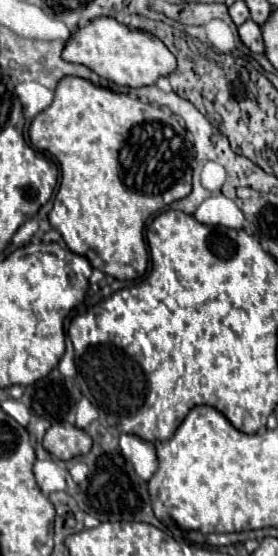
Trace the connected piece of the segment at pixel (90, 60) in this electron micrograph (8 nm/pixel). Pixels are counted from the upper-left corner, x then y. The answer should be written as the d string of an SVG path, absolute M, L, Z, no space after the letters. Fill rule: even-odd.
M110 17L94 19L88 27L78 29L68 39L62 51L62 59L70 63L86 65L96 75L116 85L128 85L128 87L156 85L160 77L166 77L176 69L176 57L168 51L168 47L158 37L140 29L130 29Z

